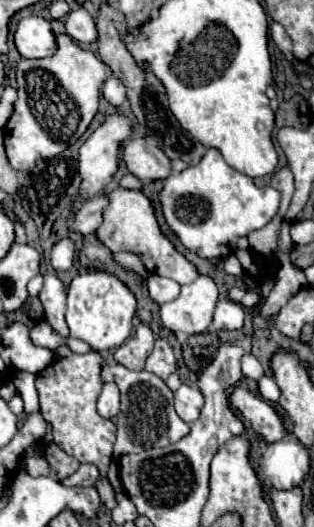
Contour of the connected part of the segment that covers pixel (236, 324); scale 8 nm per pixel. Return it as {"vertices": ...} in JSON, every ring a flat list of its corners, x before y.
{"vertices":[[219,299,213,313,213,329,221,329,221,331,241,329,243,319,245,319,245,309,239,303,231,299]]}

